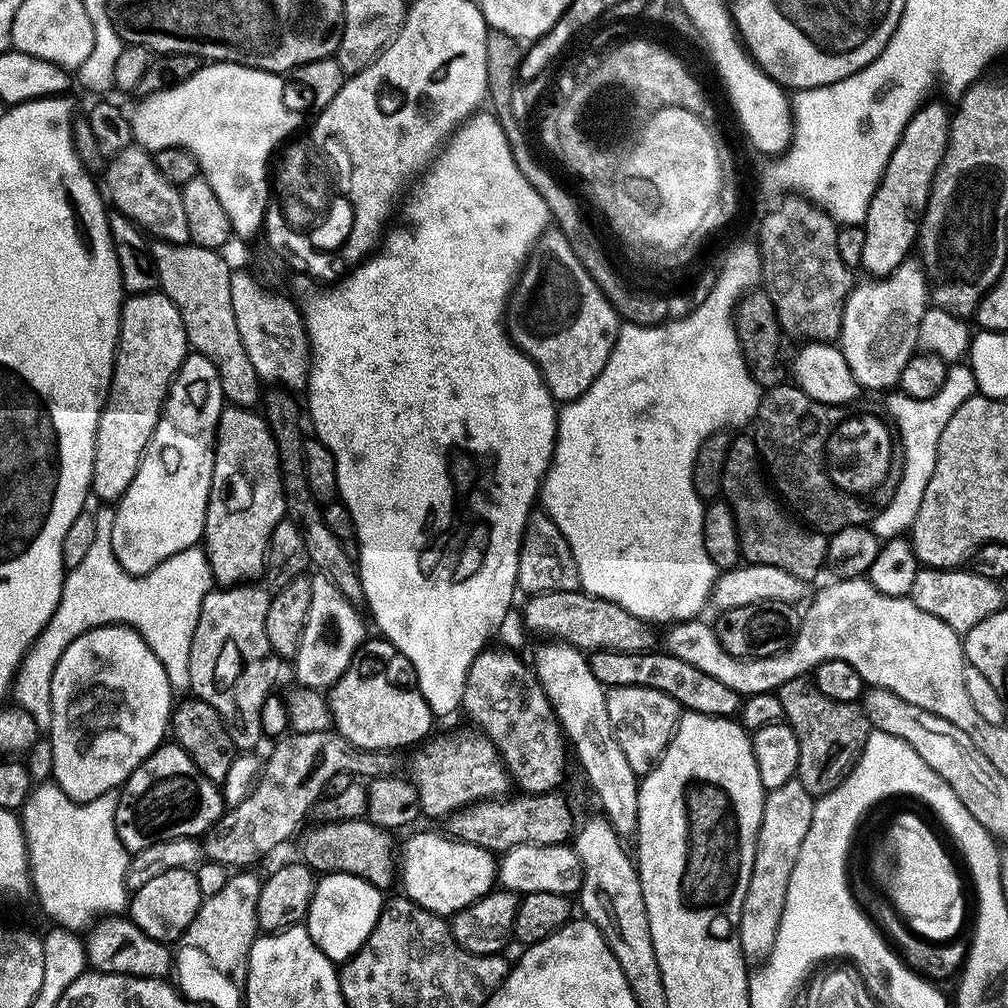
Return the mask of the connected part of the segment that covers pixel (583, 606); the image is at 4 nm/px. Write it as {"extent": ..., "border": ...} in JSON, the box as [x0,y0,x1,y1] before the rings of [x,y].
{"extent":[524,591,652,654],"border":[[[586,591],[574,592],[550,592],[529,595],[524,601],[524,624],[532,632],[545,632],[545,637],[555,638],[557,641],[579,648],[585,654],[596,652],[644,652],[651,649],[652,632],[649,621],[639,620],[634,614],[622,610],[609,600],[603,600],[597,596],[591,596]]]}

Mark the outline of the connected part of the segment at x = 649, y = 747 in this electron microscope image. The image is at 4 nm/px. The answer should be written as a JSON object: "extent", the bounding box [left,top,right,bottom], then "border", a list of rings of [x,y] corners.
{"extent":[606,685,682,774],"border":[[[618,685],[609,687],[606,691],[606,714],[610,716],[614,738],[618,740],[622,754],[626,754],[626,762],[630,762],[630,770],[643,774],[659,762],[661,754],[672,740],[676,733],[676,723],[682,715],[682,707],[670,694],[663,693],[662,690],[652,689],[646,685]]]}

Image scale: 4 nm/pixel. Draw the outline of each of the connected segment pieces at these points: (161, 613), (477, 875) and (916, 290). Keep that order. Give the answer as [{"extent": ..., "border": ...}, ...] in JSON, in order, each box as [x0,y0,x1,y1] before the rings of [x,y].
[{"extent":[10,506,214,730],"border":[[[100,506],[100,509],[95,509],[94,515],[96,517],[94,543],[90,545],[90,551],[86,554],[86,558],[82,558],[82,562],[78,562],[78,566],[67,569],[58,606],[54,610],[54,614],[50,618],[50,622],[46,622],[46,626],[40,631],[36,641],[29,646],[28,652],[24,656],[24,661],[20,663],[20,668],[16,671],[12,687],[10,689],[11,699],[16,699],[13,700],[15,707],[26,710],[26,714],[30,714],[30,718],[34,718],[34,722],[41,730],[51,729],[52,726],[52,695],[50,694],[50,682],[52,681],[52,675],[54,674],[54,666],[58,666],[58,658],[62,658],[62,654],[66,650],[66,646],[70,646],[70,642],[74,642],[74,638],[78,638],[82,634],[86,634],[92,628],[102,628],[106,624],[123,624],[126,628],[134,629],[134,631],[136,631],[136,633],[144,639],[146,646],[150,646],[150,650],[154,650],[154,654],[158,654],[158,662],[162,662],[162,666],[166,670],[166,678],[170,682],[173,693],[184,694],[192,687],[192,683],[190,682],[190,642],[192,641],[192,635],[194,634],[194,626],[198,626],[198,614],[202,610],[202,602],[206,598],[206,594],[211,592],[214,587],[212,567],[208,561],[208,555],[205,554],[203,547],[197,546],[195,548],[187,548],[178,554],[174,554],[170,558],[166,558],[166,562],[162,562],[157,568],[150,570],[144,576],[131,576],[129,572],[122,570],[122,566],[114,558],[114,546],[112,545],[113,509],[108,506]]]},{"extent":[398,832,498,918],"border":[[[420,832],[412,836],[402,848],[402,867],[398,872],[398,884],[401,884],[403,895],[413,900],[418,906],[422,906],[433,916],[451,918],[466,906],[473,904],[478,898],[482,898],[488,892],[493,891],[498,880],[498,860],[493,853],[488,852],[482,846],[467,844],[447,835],[439,836],[436,832]]]},{"extent":[838,258,930,390],"border":[[[909,258],[890,275],[865,281],[853,287],[844,303],[838,347],[861,389],[888,390],[899,385],[902,366],[917,351],[920,323],[930,307],[929,273],[919,259]]]}]

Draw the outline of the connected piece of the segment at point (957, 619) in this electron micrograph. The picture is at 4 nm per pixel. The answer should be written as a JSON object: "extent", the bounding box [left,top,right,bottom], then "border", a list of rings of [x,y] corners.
{"extent":[910,566,1006,633],"border":[[[964,566],[954,568],[921,567],[916,573],[910,599],[934,618],[940,618],[950,626],[950,630],[958,633],[969,632],[982,618],[990,618],[990,614],[1005,607],[1006,600],[1000,590],[1001,585],[990,578],[982,578],[982,574],[973,572]]]}

